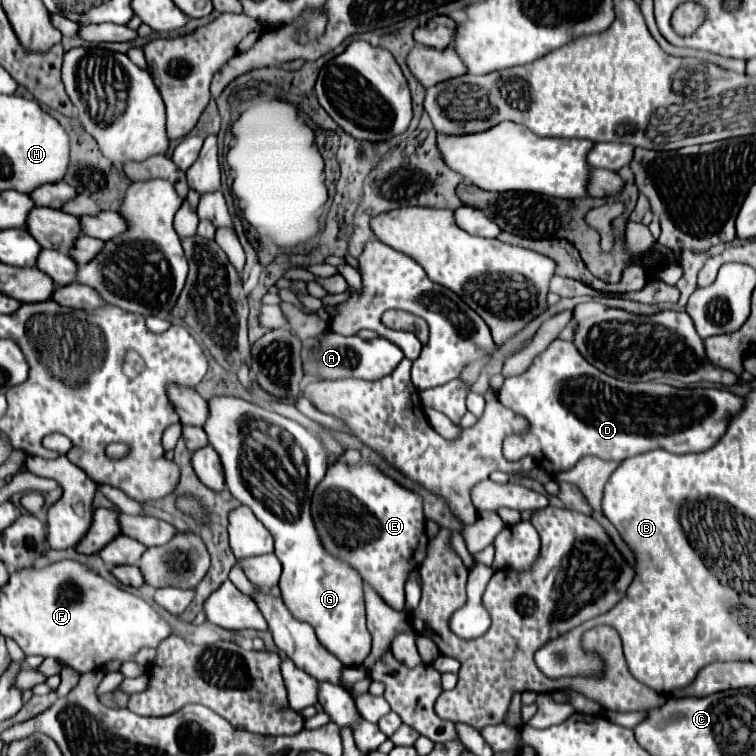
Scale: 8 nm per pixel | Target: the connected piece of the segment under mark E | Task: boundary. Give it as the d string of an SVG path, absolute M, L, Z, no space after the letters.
M340 459L316 485L310 511L324 549L354 567L384 603L402 611L404 583L410 571L420 567L428 549L422 499L370 463L346 465Z

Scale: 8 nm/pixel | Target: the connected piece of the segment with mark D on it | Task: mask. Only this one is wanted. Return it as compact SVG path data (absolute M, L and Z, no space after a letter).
M552 341L546 351L542 351L530 367L516 377L506 377L498 401L524 417L530 427L524 433L512 433L504 439L504 457L516 461L520 457L534 457L536 465L548 473L560 473L576 465L584 455L594 455L606 461L622 463L626 457L634 457L652 449L664 449L670 453L700 453L716 445L716 441L726 433L728 423L742 411L744 397L738 397L726 389L676 389L664 383L626 383L604 375L594 365L590 365L570 341Z

